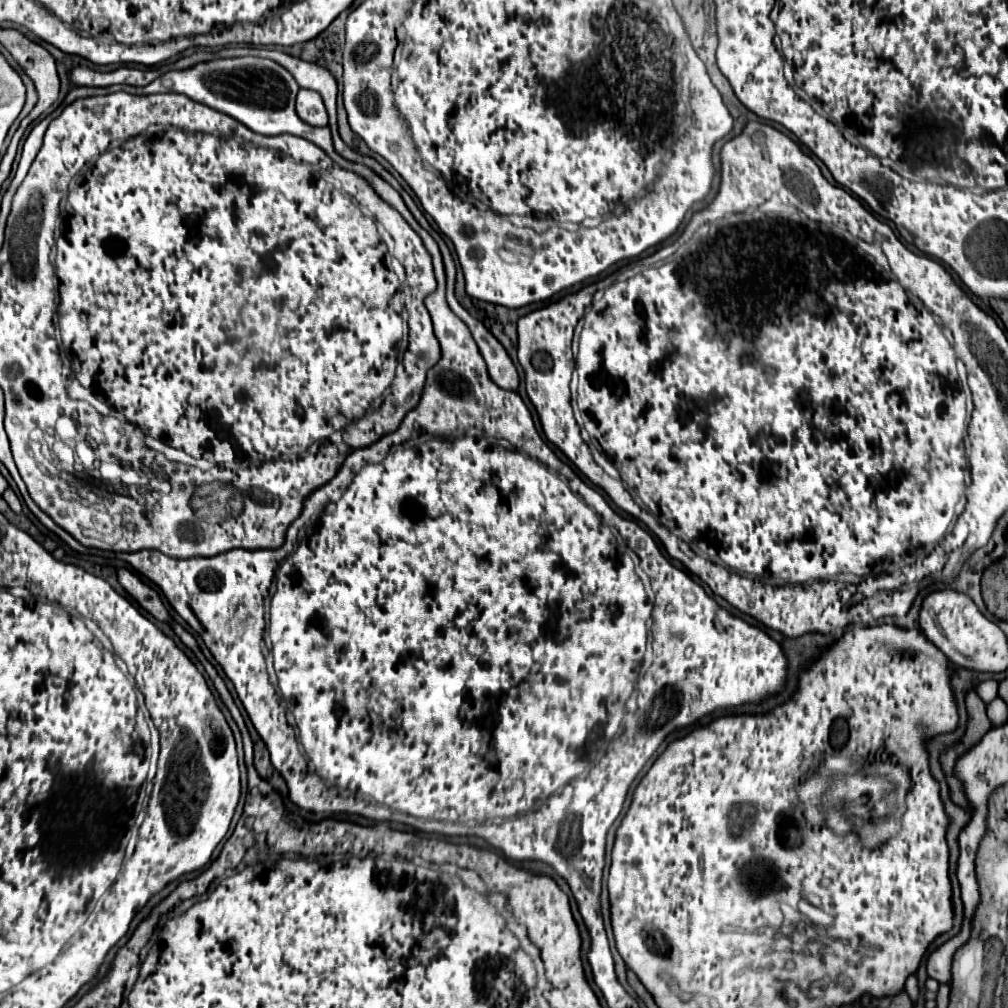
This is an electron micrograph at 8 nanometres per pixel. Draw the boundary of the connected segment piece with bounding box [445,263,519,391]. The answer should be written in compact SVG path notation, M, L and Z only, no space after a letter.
M449 263L449 267L445 267L445 269L447 269L447 303L449 303L449 307L469 327L469 331L487 363L493 383L497 383L503 389L515 391L519 385L519 375L517 375L517 369L515 369L511 357L507 355L505 347L495 339L495 335L481 321L471 317L455 299L455 263Z

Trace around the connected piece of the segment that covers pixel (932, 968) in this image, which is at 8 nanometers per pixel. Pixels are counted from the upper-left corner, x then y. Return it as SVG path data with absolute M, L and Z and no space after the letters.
M959 933L955 937L951 937L947 943L943 943L941 947L937 947L929 957L927 957L927 975L931 979L941 981L941 983L949 983L951 975L949 975L949 969L951 969L951 957L955 953L957 947L961 947L965 941L965 935Z

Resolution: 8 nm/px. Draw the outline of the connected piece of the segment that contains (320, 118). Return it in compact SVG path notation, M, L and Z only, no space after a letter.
M299 89L297 95L297 115L313 125L313 127L325 127L327 125L327 111L323 105L323 99L317 91L311 89Z

